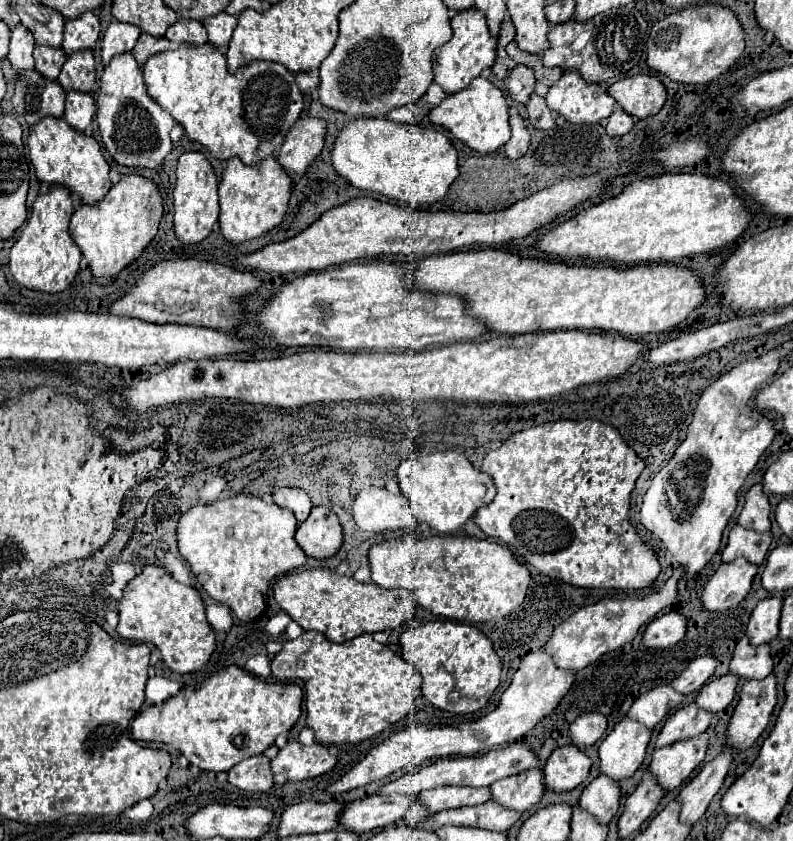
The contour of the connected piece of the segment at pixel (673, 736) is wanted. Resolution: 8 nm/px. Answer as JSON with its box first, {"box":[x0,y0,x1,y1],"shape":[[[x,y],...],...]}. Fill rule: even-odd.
{"box":[655,703,713,747],"shape":[[[695,703],[685,705],[681,709],[677,709],[665,721],[665,725],[663,725],[663,729],[657,737],[655,747],[665,747],[669,743],[675,743],[675,741],[681,741],[681,739],[687,739],[687,737],[695,737],[695,735],[707,731],[711,719],[713,719],[711,711],[699,709]]]}

